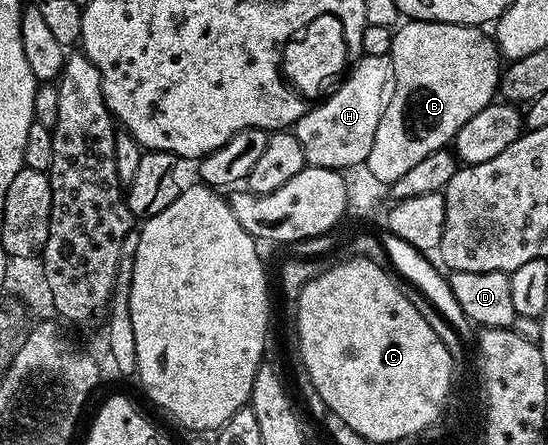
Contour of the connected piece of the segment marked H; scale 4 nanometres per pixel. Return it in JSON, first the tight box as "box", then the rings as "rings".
{"box":[293,55,395,171],"rings":[[[364,55],[335,86],[335,93],[303,112],[293,132],[301,143],[301,151],[305,151],[308,165],[348,171],[366,162],[373,147],[373,135],[377,135],[377,123],[381,123],[387,99],[393,95],[395,76],[390,56]]]}

